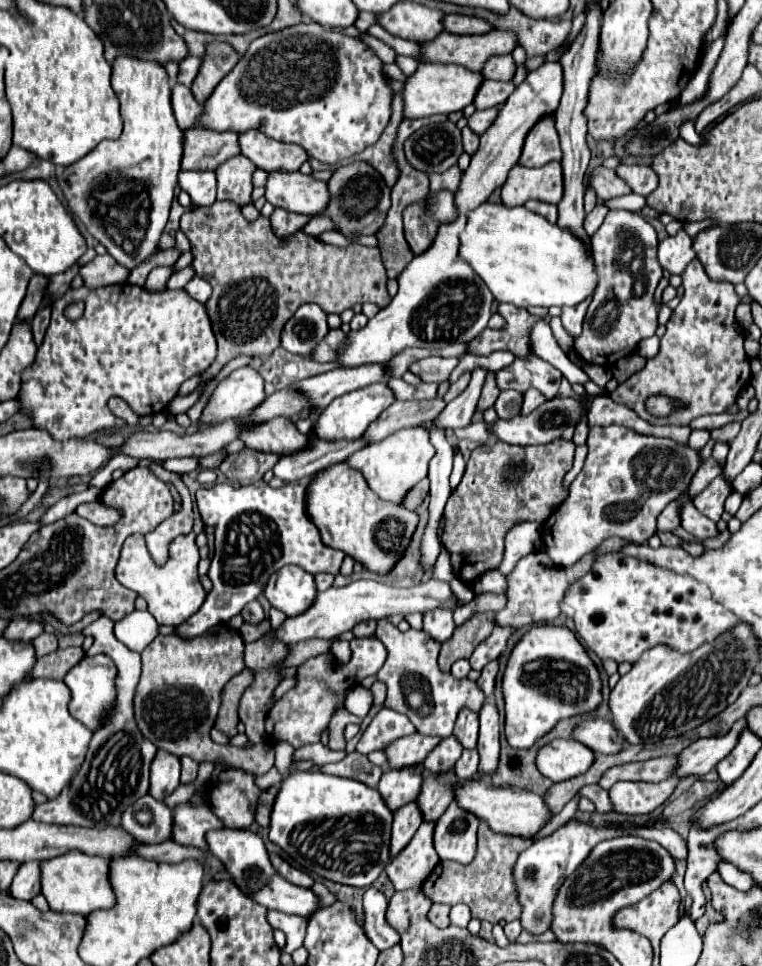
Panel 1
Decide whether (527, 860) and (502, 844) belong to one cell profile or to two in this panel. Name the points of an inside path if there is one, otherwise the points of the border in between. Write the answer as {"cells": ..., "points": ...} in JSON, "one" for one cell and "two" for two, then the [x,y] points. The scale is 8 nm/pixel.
{"cells":"two","points":[[519,920],[521,906],[519,906],[517,896],[515,896],[512,871],[518,855],[528,849],[528,847],[531,847],[535,840]]}

